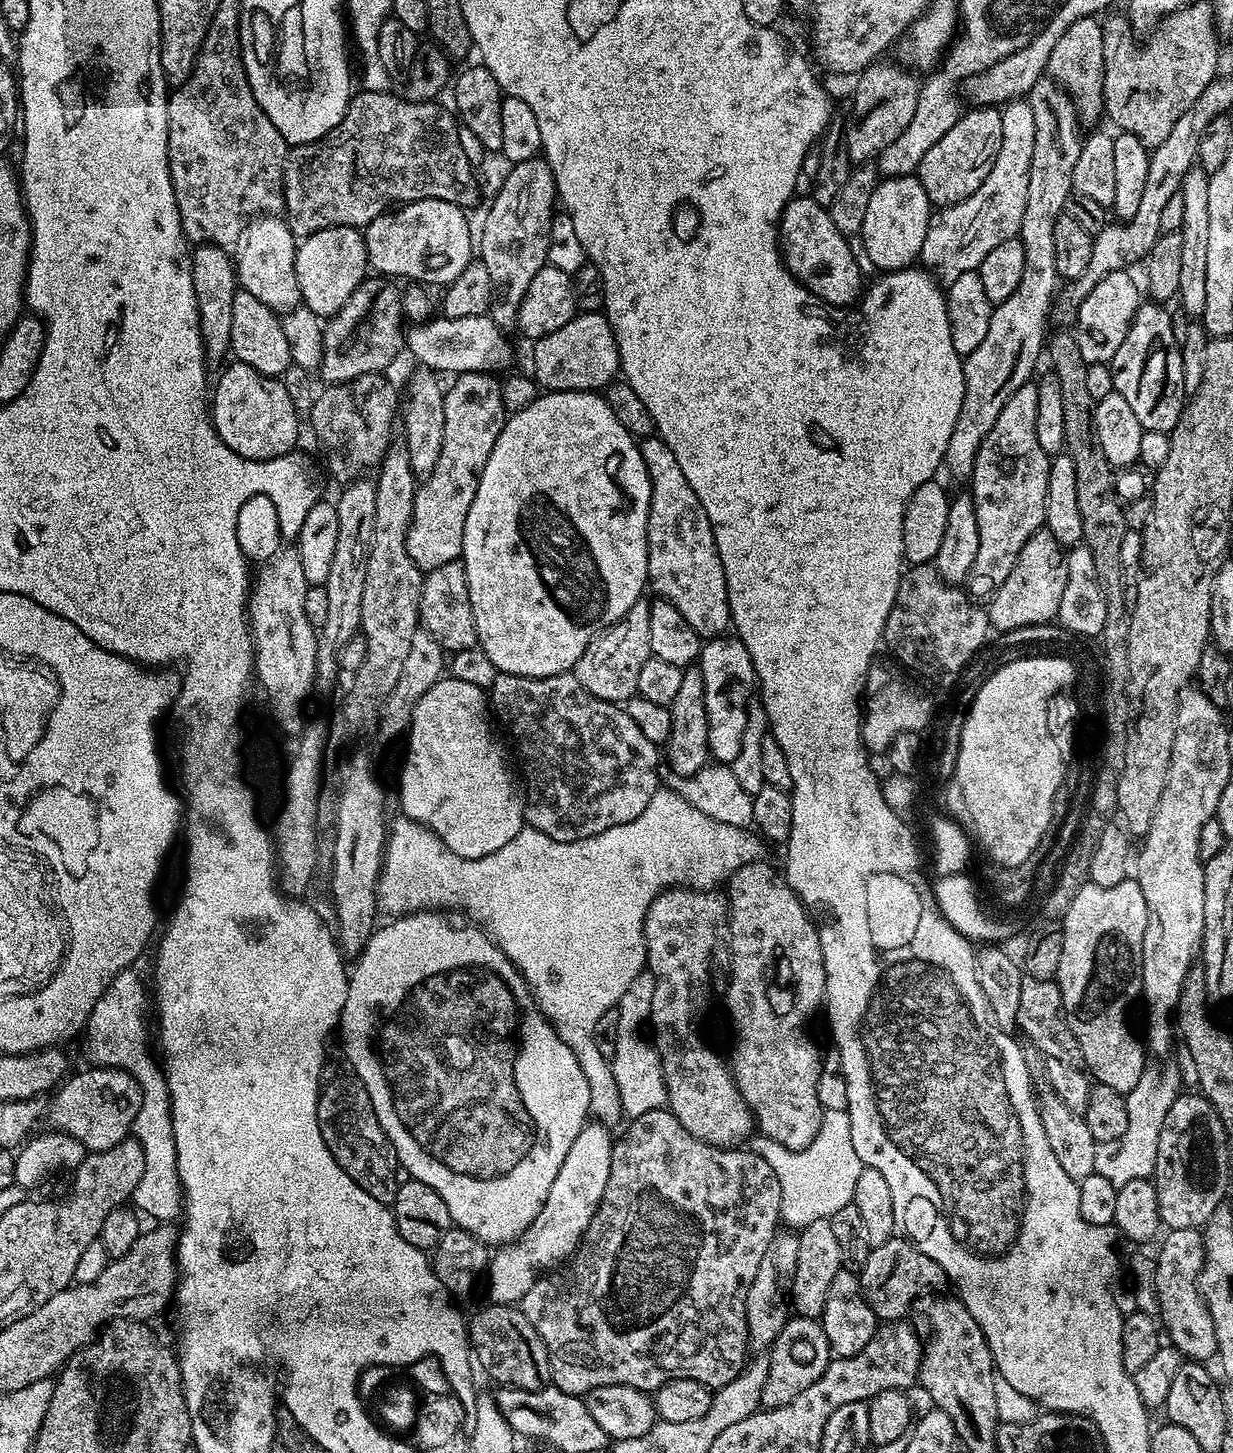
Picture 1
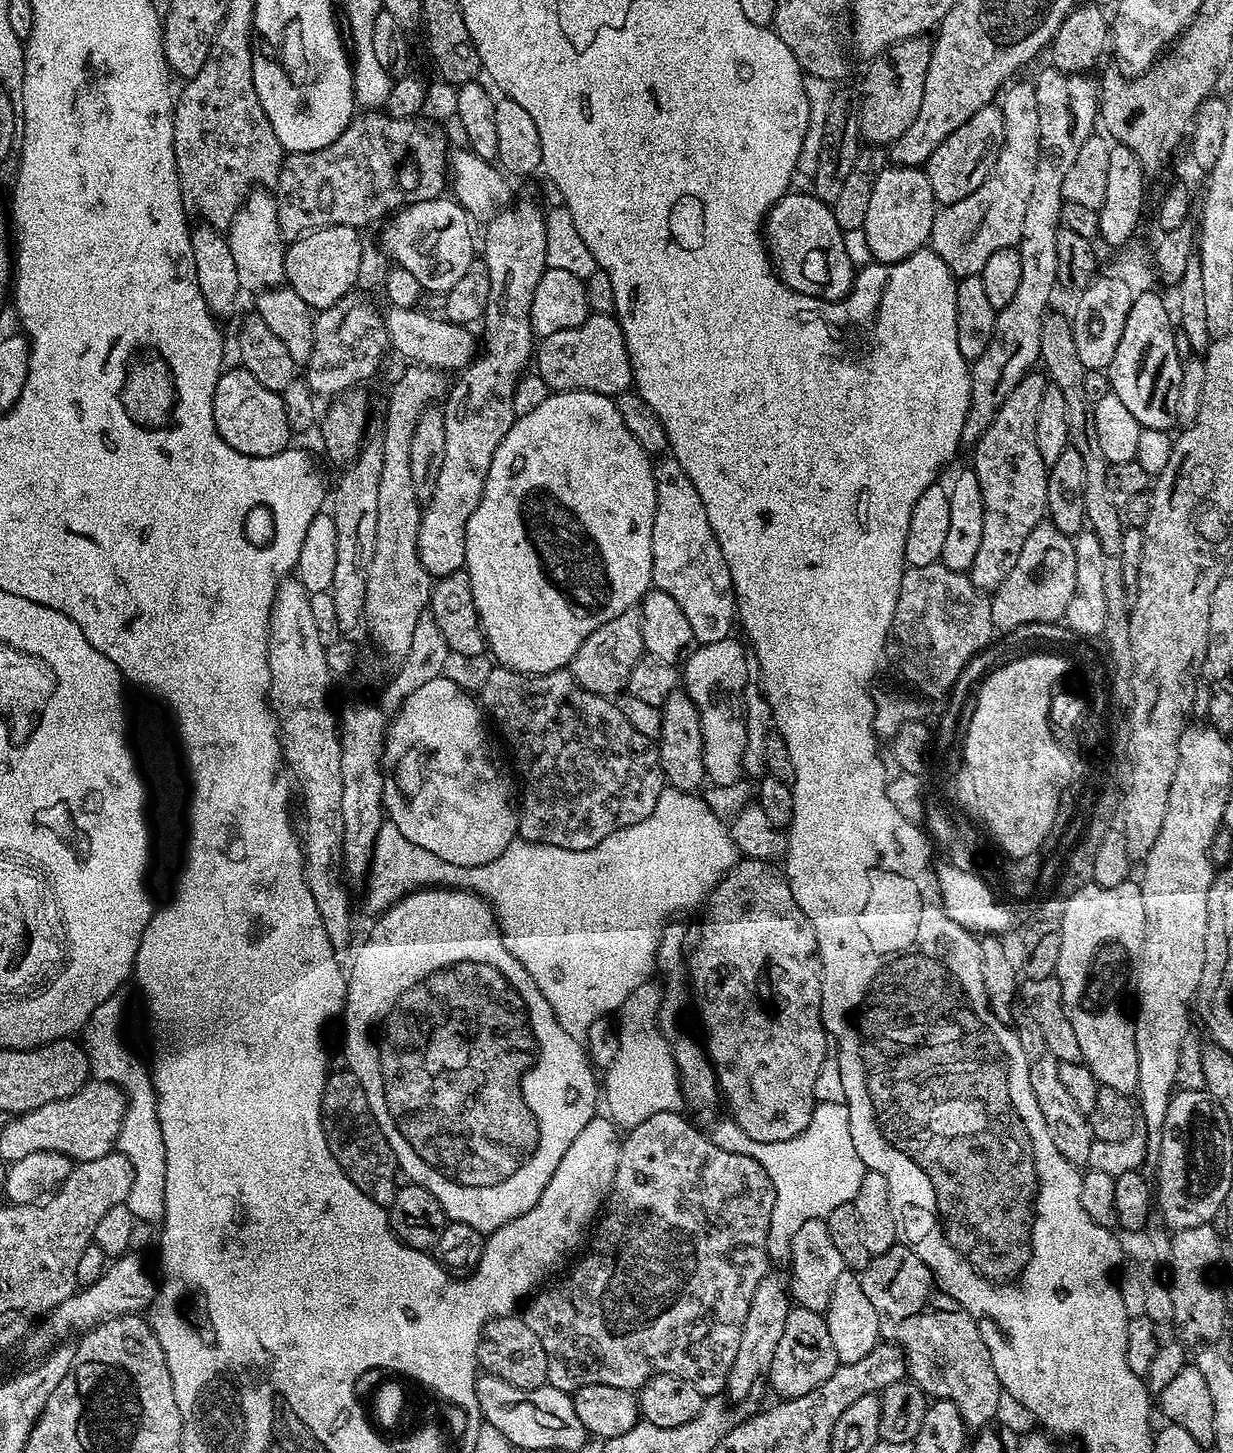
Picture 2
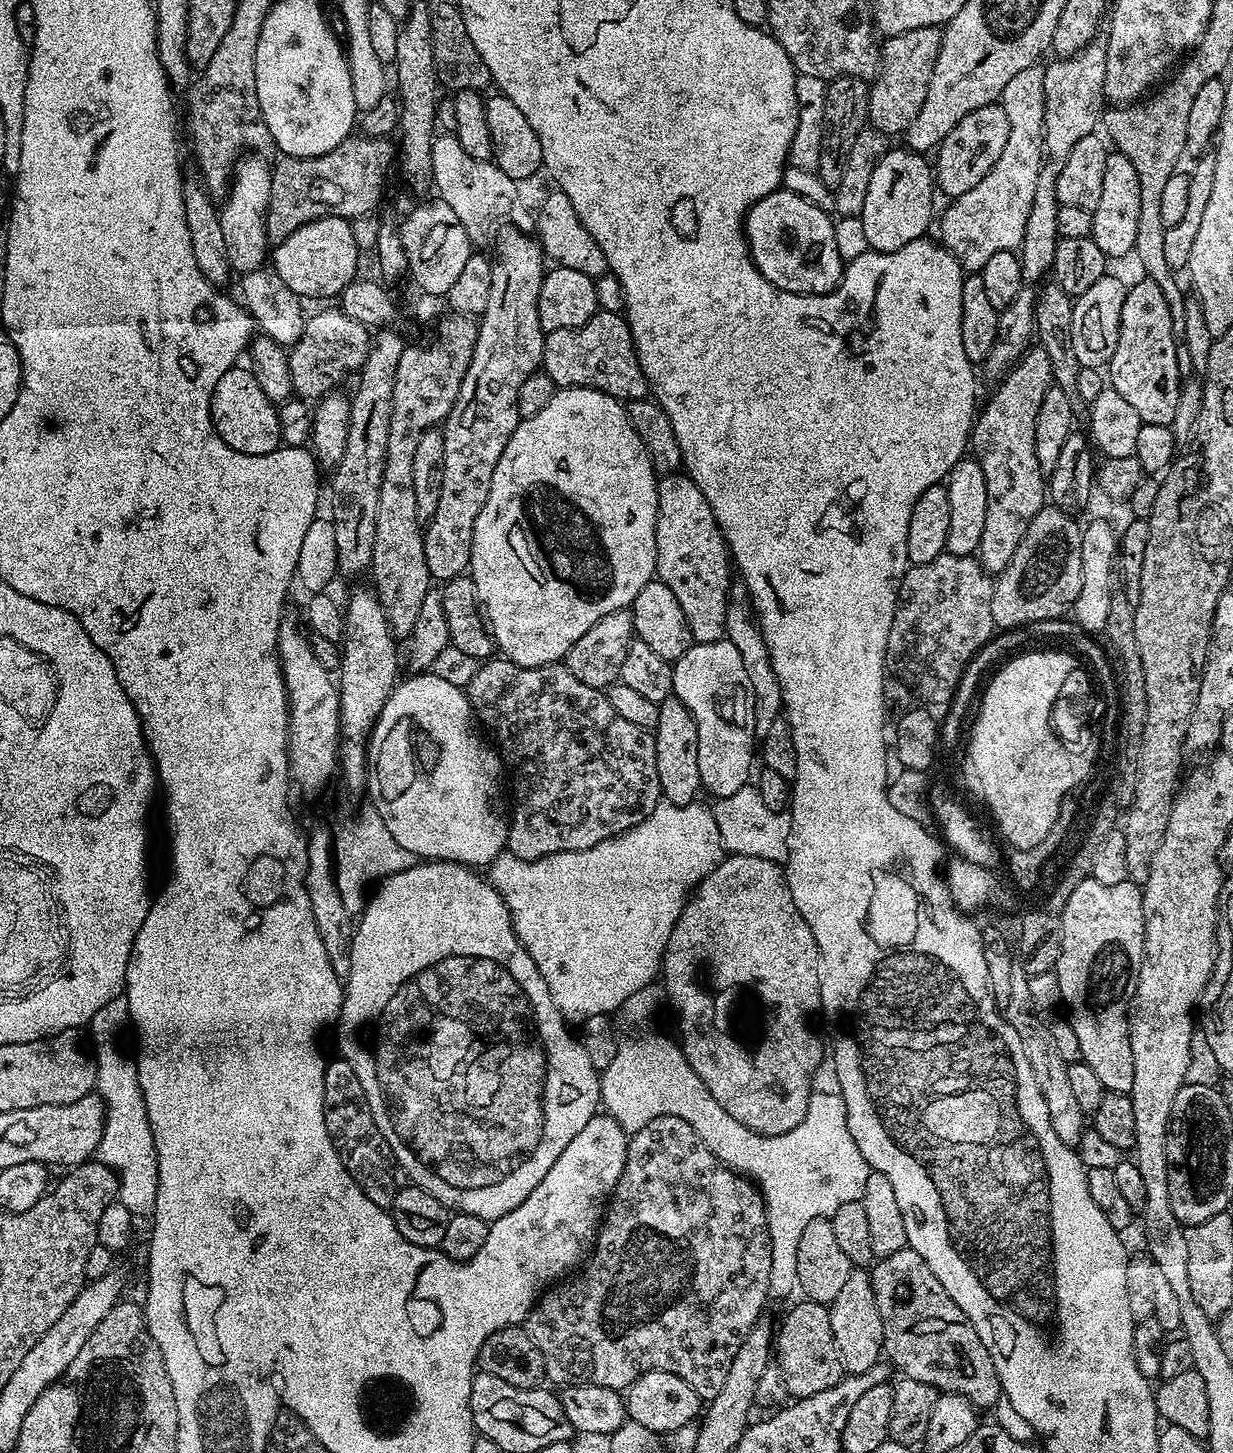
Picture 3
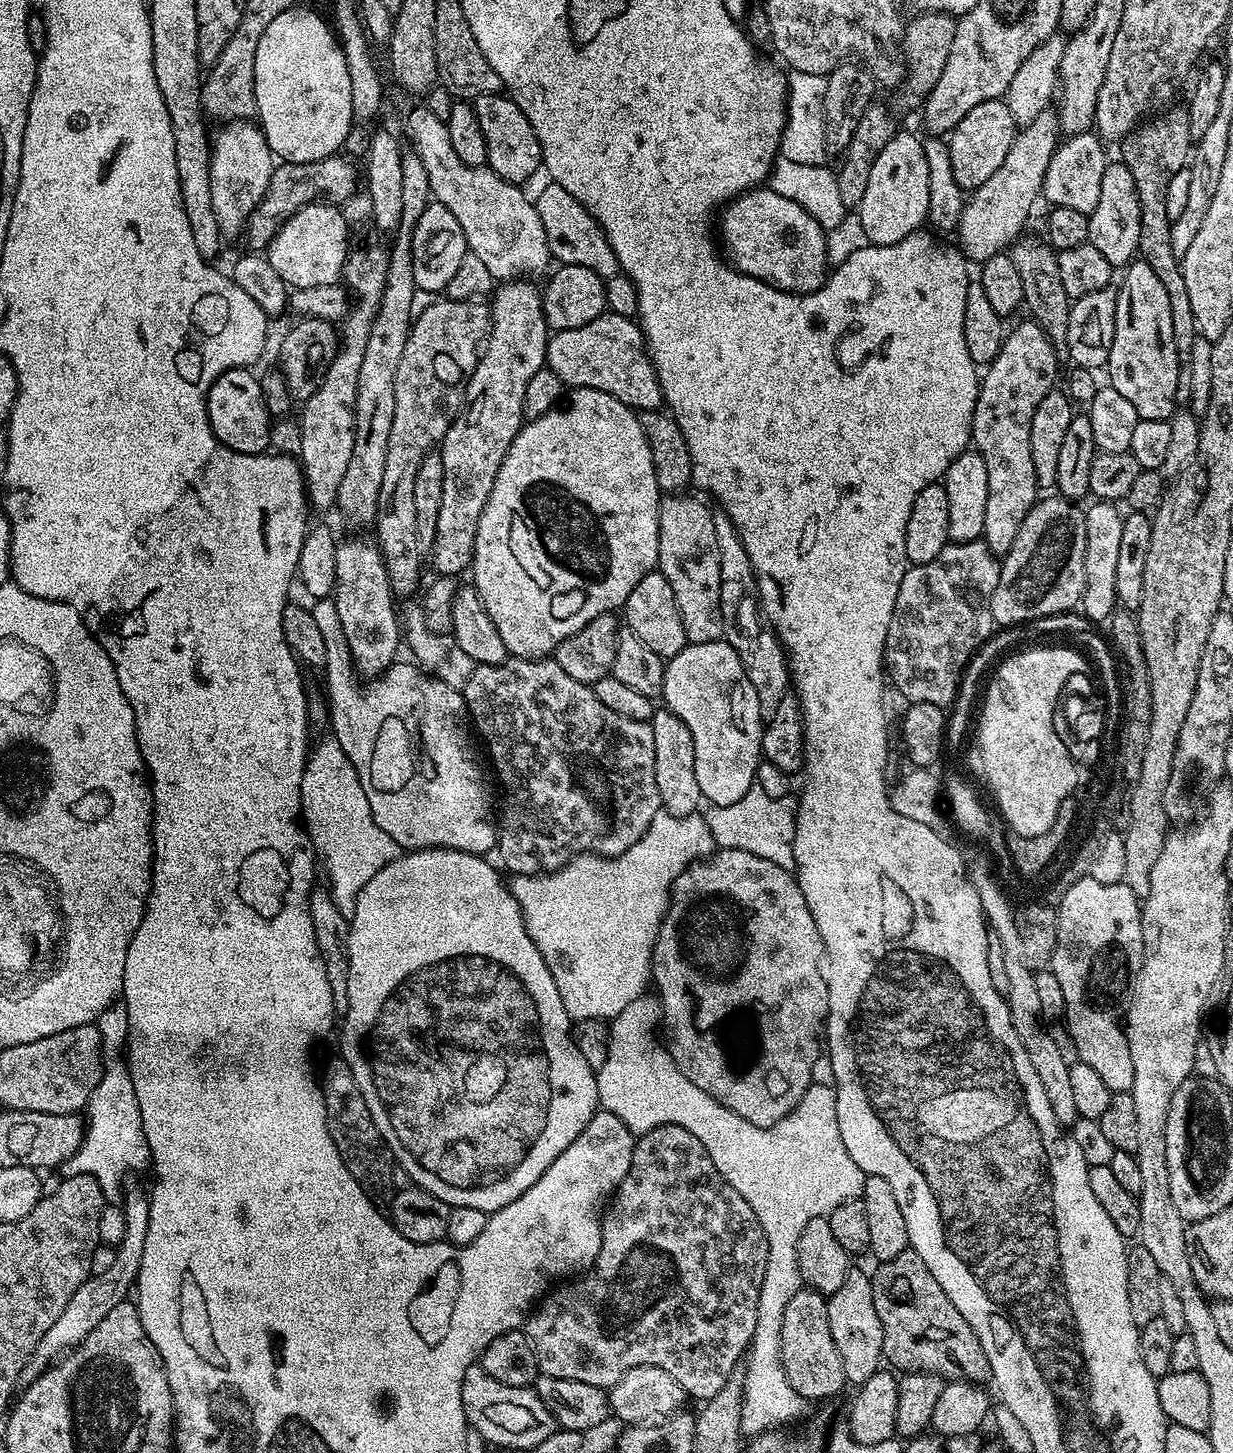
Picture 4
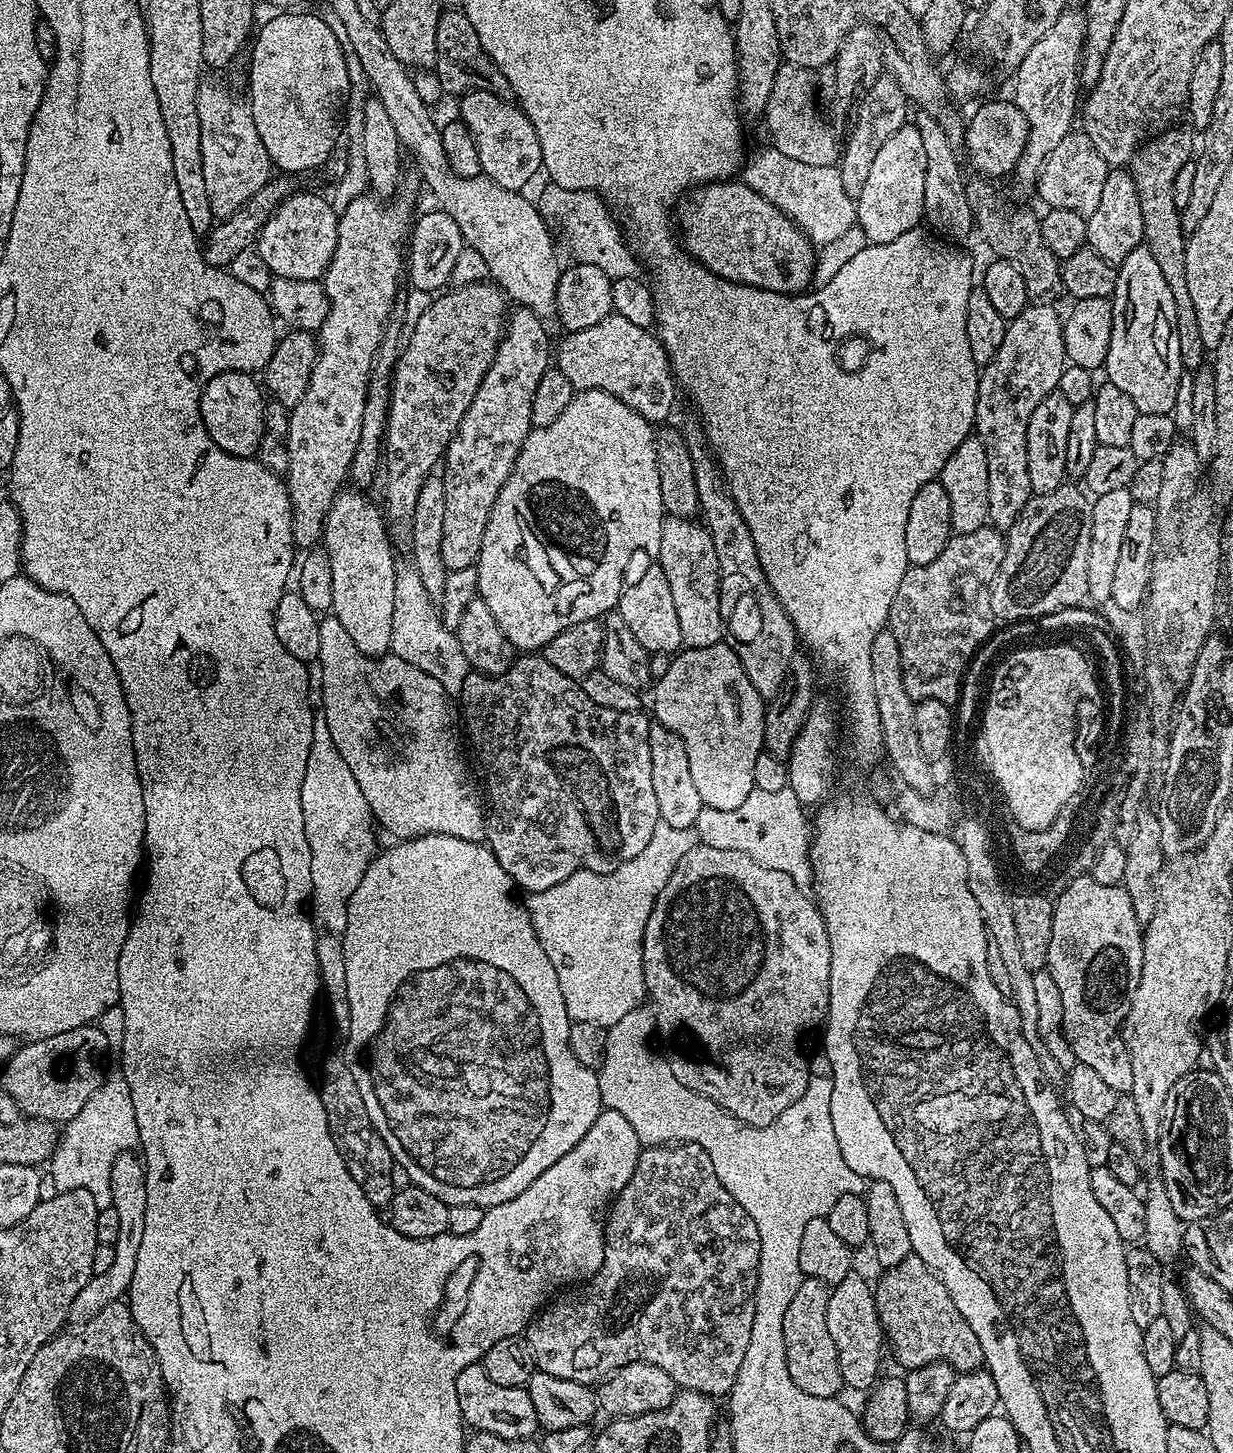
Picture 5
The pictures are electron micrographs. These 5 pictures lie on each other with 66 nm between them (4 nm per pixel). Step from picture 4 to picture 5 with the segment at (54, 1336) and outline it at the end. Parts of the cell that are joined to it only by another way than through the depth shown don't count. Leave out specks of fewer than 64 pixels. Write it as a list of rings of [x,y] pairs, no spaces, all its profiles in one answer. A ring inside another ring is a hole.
[[[135,1151],[123,1152],[114,1158],[114,1166],[110,1166],[110,1198],[112,1207],[118,1210],[118,1242],[112,1245],[114,1262],[106,1274],[92,1275],[78,1290],[78,1298],[70,1306],[69,1321],[73,1325],[85,1324],[102,1306],[110,1306],[127,1293],[130,1282],[134,1278],[134,1266],[138,1266],[138,1249],[142,1243],[142,1230],[146,1230],[146,1172],[143,1159]]]

